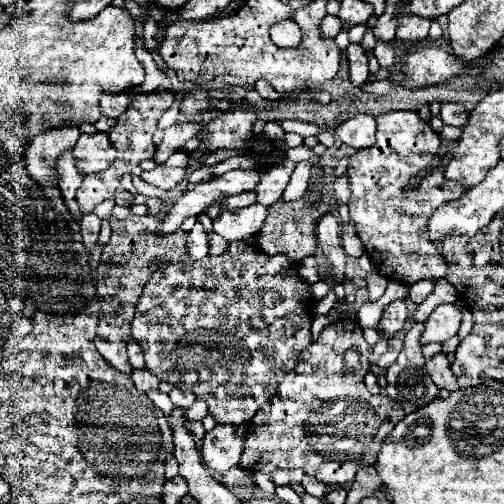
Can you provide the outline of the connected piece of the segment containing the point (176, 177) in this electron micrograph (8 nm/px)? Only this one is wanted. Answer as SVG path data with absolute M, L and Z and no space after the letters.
M156 166L154 170L142 172L140 178L156 188L172 190L178 182L182 182L186 176L186 168L168 168L168 166Z

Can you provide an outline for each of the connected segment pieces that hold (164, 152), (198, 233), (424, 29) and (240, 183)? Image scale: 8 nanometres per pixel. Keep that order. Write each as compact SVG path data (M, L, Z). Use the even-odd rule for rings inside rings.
M174 124L174 126L166 128L164 130L164 140L156 148L154 162L156 164L164 164L168 156L172 156L186 140L196 136L200 130L202 130L202 124Z
M198 220L193 229L188 233L187 250L189 255L195 260L200 260L209 255L207 234Z
M406 16L402 24L396 28L396 42L398 44L420 44L426 40L430 30L430 20L422 20L418 16Z
M230 170L222 176L216 176L210 182L200 182L186 190L174 206L164 216L162 224L156 228L156 234L174 234L182 222L190 216L202 214L210 204L220 204L224 198L232 194L242 194L246 190L254 190L258 184L258 170Z

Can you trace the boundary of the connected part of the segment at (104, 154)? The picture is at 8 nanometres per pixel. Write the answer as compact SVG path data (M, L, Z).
M98 132L94 136L82 134L78 138L78 144L72 150L80 176L88 176L110 168L116 160L116 156L108 156L110 150L112 150L112 144L108 140L108 134L104 132Z

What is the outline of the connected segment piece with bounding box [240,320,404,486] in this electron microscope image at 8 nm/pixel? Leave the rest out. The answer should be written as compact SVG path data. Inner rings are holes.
M338 320L328 324L320 332L318 342L302 352L296 368L286 374L282 384L278 384L278 392L274 392L274 396L270 396L270 400L262 404L262 408L256 412L252 420L254 426L248 426L246 430L246 446L240 468L244 468L246 472L262 472L266 476L272 476L276 468L302 468L318 482L324 482L328 486L340 486L352 484L360 468L376 464L376 456L384 438L392 432L398 420L402 420L404 410L396 400L382 394L370 394L368 388L362 384L366 376L368 352L370 346L366 344L356 320ZM350 348L356 348L360 352L360 372L344 366L344 354Z

